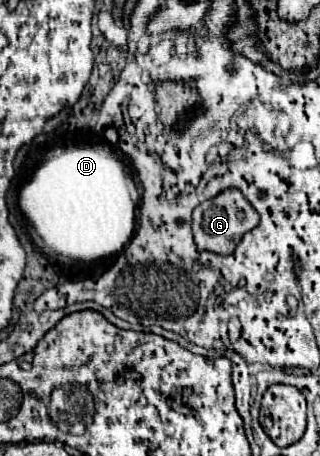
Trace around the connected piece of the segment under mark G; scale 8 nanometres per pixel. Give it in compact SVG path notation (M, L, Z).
M224 189L216 197L200 203L194 209L194 221L192 221L192 231L194 231L194 241L198 243L200 249L212 251L218 255L230 255L244 233L252 231L260 223L260 215L256 209L248 203L248 199L242 195L240 189Z

